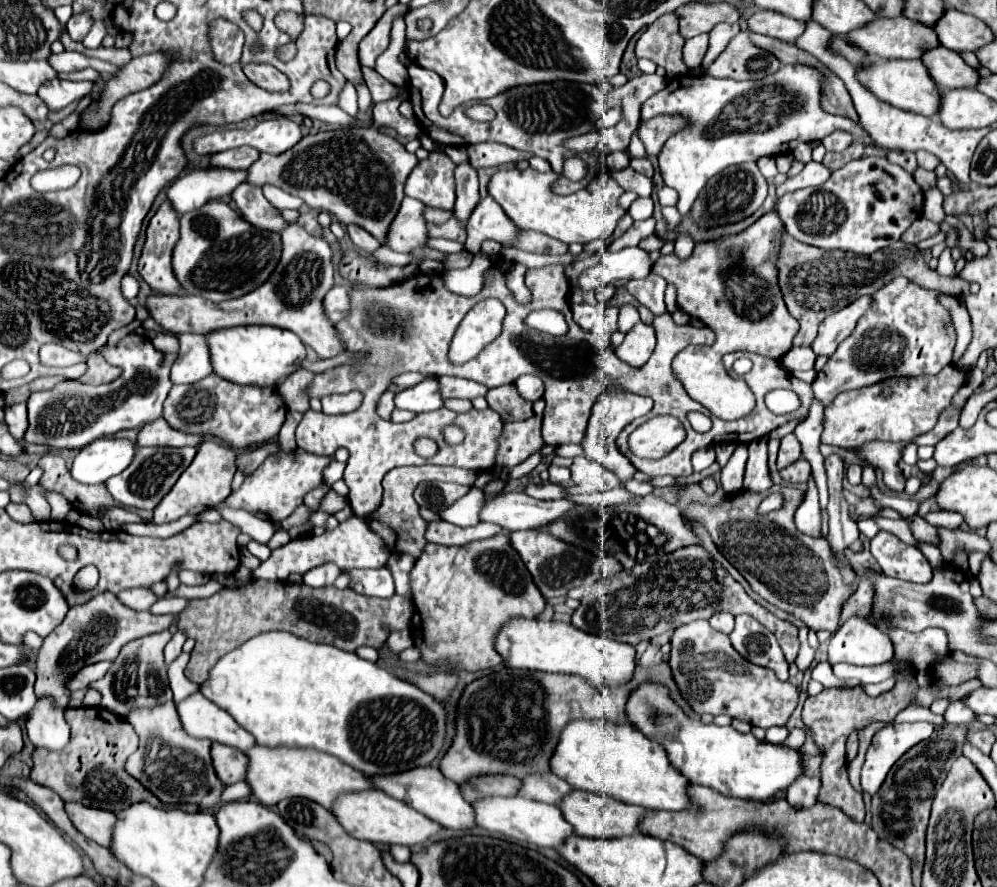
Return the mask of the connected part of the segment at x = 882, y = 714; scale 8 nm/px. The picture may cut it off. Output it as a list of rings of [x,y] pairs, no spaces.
[[[899,680],[889,692],[877,696],[877,698],[871,698],[863,692],[863,688],[853,688],[853,690],[823,690],[821,694],[817,696],[809,696],[805,700],[805,706],[803,706],[803,724],[807,730],[811,730],[813,734],[813,742],[817,744],[817,748],[821,750],[823,754],[823,762],[821,762],[821,792],[817,796],[817,802],[823,802],[827,806],[833,806],[833,808],[839,808],[843,810],[849,818],[853,818],[853,822],[863,822],[865,818],[865,804],[863,804],[863,798],[859,792],[853,790],[853,786],[849,784],[849,778],[847,778],[847,758],[845,758],[845,742],[849,738],[849,734],[853,730],[861,730],[865,728],[867,724],[871,722],[891,722],[911,700],[935,700],[935,698],[947,698],[947,700],[965,700],[973,690],[981,688],[981,680],[973,680],[973,682],[965,682],[963,686],[947,686],[947,688],[937,688],[937,686],[927,686],[927,688],[919,688],[915,680]]]

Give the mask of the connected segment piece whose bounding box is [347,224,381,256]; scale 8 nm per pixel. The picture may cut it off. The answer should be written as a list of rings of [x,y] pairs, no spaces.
[[[349,224],[349,226],[347,226],[347,234],[351,236],[351,240],[353,240],[353,244],[359,248],[359,252],[363,252],[363,254],[367,254],[367,256],[371,256],[371,252],[381,246],[377,238],[373,238],[367,230],[363,230],[363,228],[357,226],[357,224]]]

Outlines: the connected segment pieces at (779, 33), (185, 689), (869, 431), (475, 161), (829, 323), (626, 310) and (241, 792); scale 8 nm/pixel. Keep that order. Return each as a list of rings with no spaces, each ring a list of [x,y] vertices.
[[[757,10],[747,20],[747,26],[749,26],[749,32],[765,34],[765,36],[785,40],[785,42],[795,42],[797,36],[801,36],[805,30],[805,22],[793,20],[773,10]]]
[[[181,652],[169,666],[169,684],[171,684],[171,690],[175,694],[175,702],[181,702],[183,698],[187,698],[189,694],[199,690],[199,686],[195,682],[189,682],[183,674],[187,662],[189,662],[189,654]]]
[[[947,366],[939,376],[921,378],[891,378],[889,382],[879,382],[877,386],[867,386],[861,390],[841,392],[823,412],[823,432],[821,444],[839,448],[857,448],[869,440],[885,442],[907,442],[915,436],[929,432],[941,410],[945,410],[955,392],[965,384],[965,372]]]
[[[483,142],[483,144],[471,144],[467,146],[467,154],[471,160],[473,168],[487,168],[487,166],[501,166],[509,162],[519,162],[519,160],[529,160],[533,154],[515,150],[505,144],[495,144],[495,142]]]
[[[861,296],[853,304],[833,312],[829,318],[821,322],[817,338],[811,344],[811,350],[817,356],[831,356],[837,350],[839,342],[853,332],[853,326],[861,318],[861,314],[865,314],[867,308],[869,308],[869,296]]]
[[[625,304],[619,308],[619,330],[629,332],[639,322],[639,312],[633,304]]]
[[[240,781],[232,785],[225,786],[223,790],[223,800],[221,802],[233,802],[233,800],[245,800],[249,796],[249,785],[245,781]]]

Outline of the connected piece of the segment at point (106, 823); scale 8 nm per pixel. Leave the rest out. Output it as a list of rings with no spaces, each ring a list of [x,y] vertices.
[[[65,802],[65,812],[69,814],[69,820],[83,836],[95,840],[101,846],[109,846],[113,822],[115,822],[113,812],[89,808],[79,802]]]

